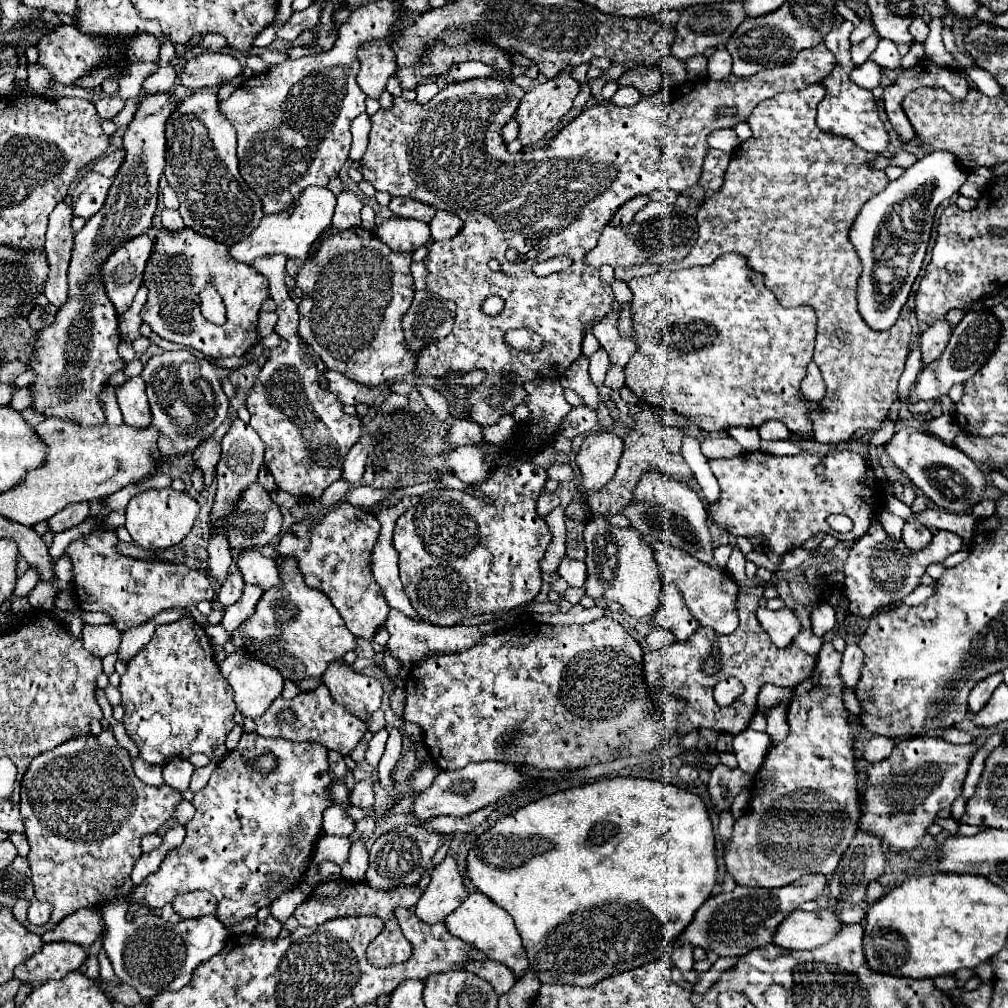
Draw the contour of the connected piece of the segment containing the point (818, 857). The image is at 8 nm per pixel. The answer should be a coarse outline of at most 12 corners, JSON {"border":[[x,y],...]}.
{"border":[[841,652],[793,688],[789,736],[725,844],[741,886],[833,874],[861,808]]}

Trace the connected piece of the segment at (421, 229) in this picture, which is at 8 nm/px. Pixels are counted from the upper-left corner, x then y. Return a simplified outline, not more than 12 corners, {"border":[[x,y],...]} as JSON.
{"border":[[385,218],[375,234],[395,252],[429,242],[429,224]]}

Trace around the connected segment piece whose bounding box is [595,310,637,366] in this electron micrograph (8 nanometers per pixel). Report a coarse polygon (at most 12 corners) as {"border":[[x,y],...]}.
{"border":[[617,312],[595,324],[595,338],[611,364],[625,366],[637,352],[631,336],[621,336]]}

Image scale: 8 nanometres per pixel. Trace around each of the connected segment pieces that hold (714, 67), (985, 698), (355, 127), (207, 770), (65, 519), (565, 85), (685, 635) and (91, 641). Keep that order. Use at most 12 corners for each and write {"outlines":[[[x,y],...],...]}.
{"outlines":[[[715,50],[709,56],[707,72],[711,78],[731,74],[727,50]],[[1001,672],[973,686],[969,710],[977,712],[989,702],[993,690],[1003,682]],[[367,112],[351,122],[351,160],[361,160],[369,142]],[[215,762],[197,768],[189,790],[201,790],[215,770]],[[89,502],[65,506],[49,518],[53,532],[63,532],[89,518]],[[565,74],[537,84],[517,108],[523,148],[557,130],[581,82]],[[663,582],[655,624],[677,642],[699,628],[673,582]],[[85,624],[81,640],[99,658],[119,650],[121,632],[113,624]]]}

